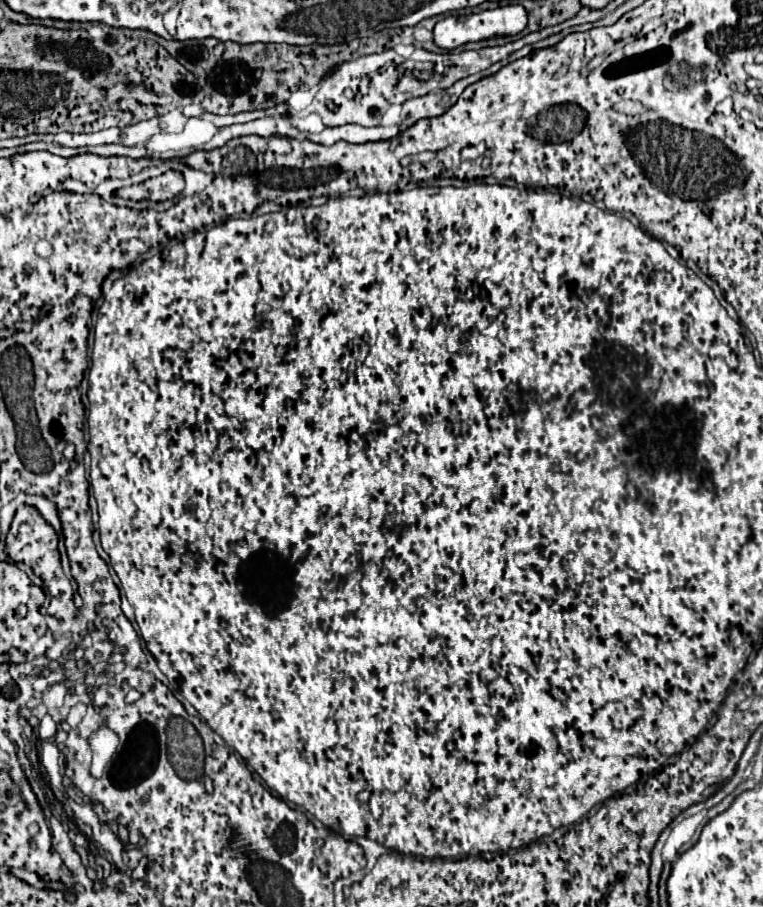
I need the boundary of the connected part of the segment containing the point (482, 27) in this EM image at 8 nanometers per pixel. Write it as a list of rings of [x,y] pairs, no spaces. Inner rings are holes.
[[[505,5],[467,17],[445,17],[435,29],[435,43],[441,49],[455,49],[469,41],[517,35],[527,27],[527,11],[521,5]]]

